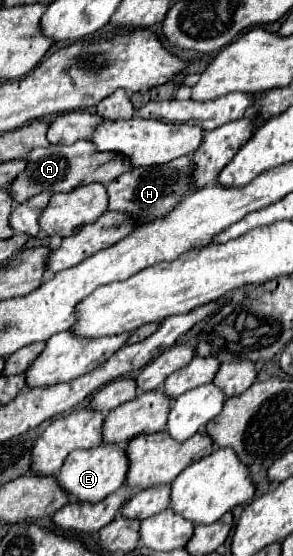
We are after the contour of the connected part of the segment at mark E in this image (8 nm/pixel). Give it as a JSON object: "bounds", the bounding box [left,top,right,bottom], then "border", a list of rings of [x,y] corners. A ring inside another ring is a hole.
{"bounds":[58,445,126,501],"border":[[[98,445],[94,449],[74,449],[58,471],[58,481],[64,491],[76,501],[102,501],[126,481],[126,445]]]}

